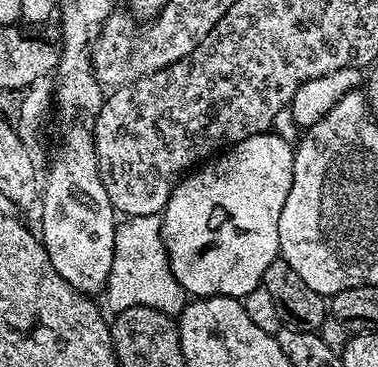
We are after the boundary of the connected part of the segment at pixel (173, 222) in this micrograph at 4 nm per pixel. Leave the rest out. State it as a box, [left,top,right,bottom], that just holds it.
[161,131,295,299]

